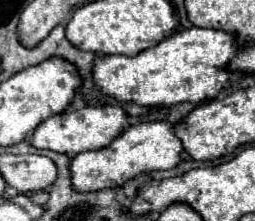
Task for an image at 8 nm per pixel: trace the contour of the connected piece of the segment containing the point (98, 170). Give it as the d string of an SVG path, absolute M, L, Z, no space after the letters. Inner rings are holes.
M153 121L153 123L137 123L127 127L111 145L85 151L71 159L71 187L77 193L101 191L107 187L121 187L125 181L159 169L173 169L181 161L181 141L173 135L175 123L169 121Z

